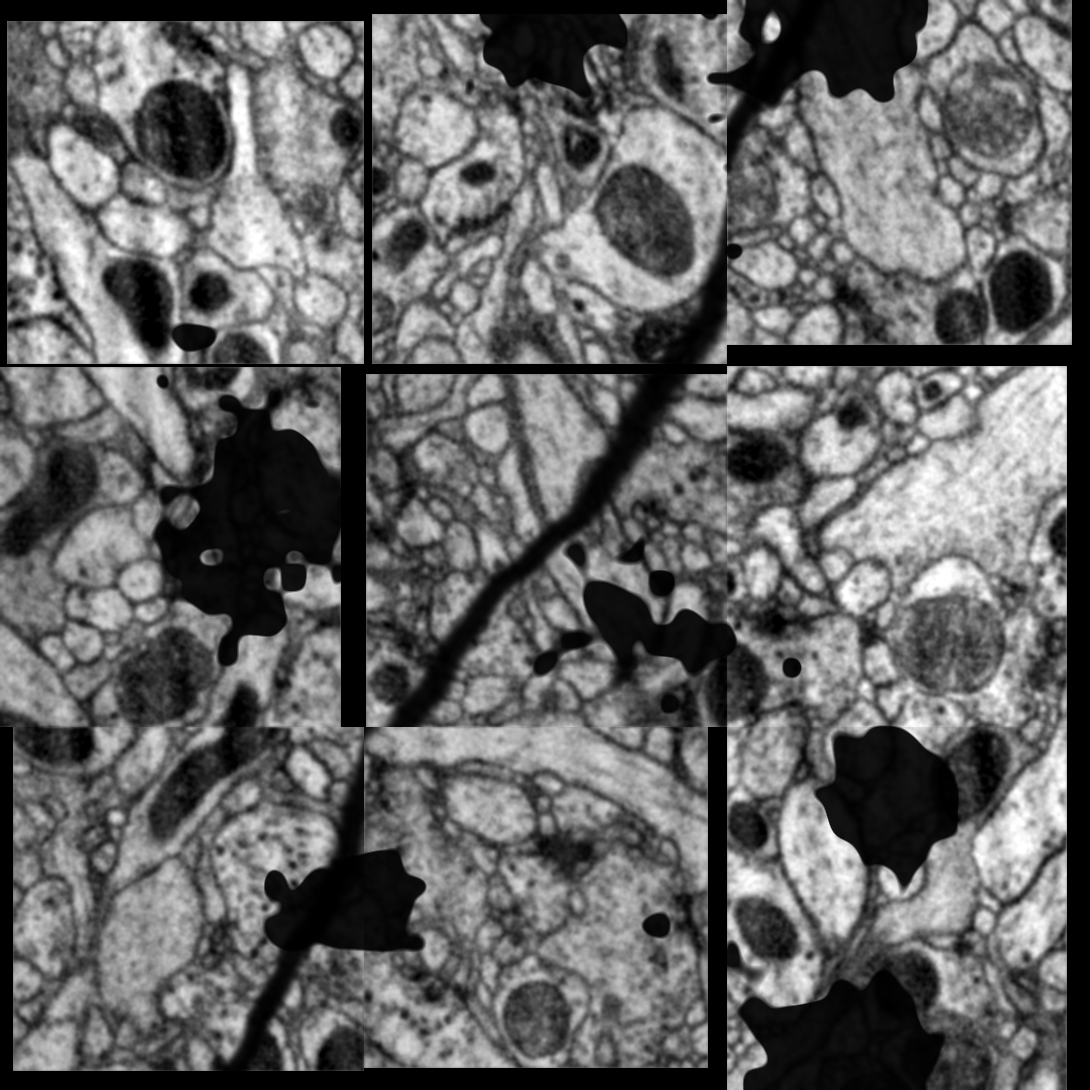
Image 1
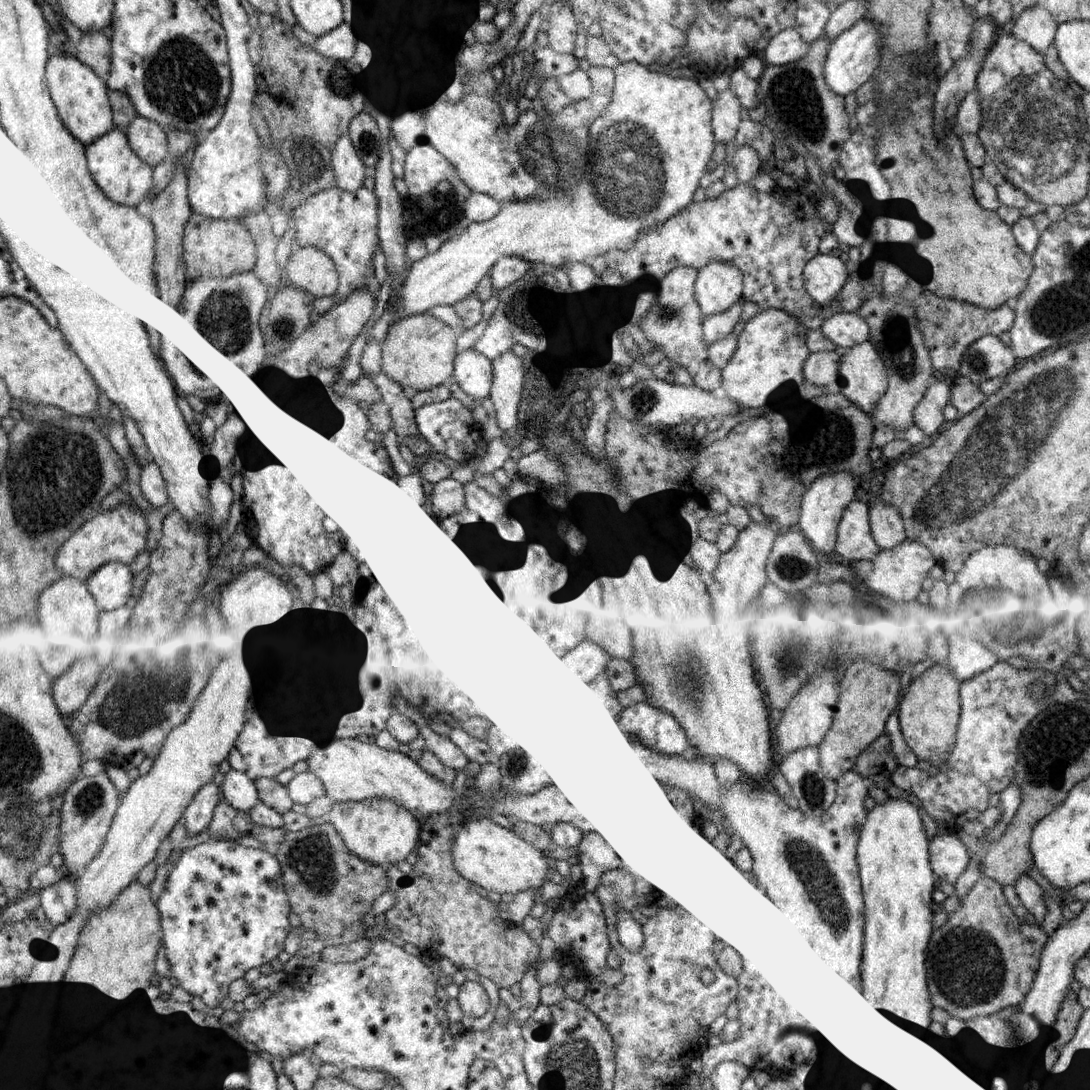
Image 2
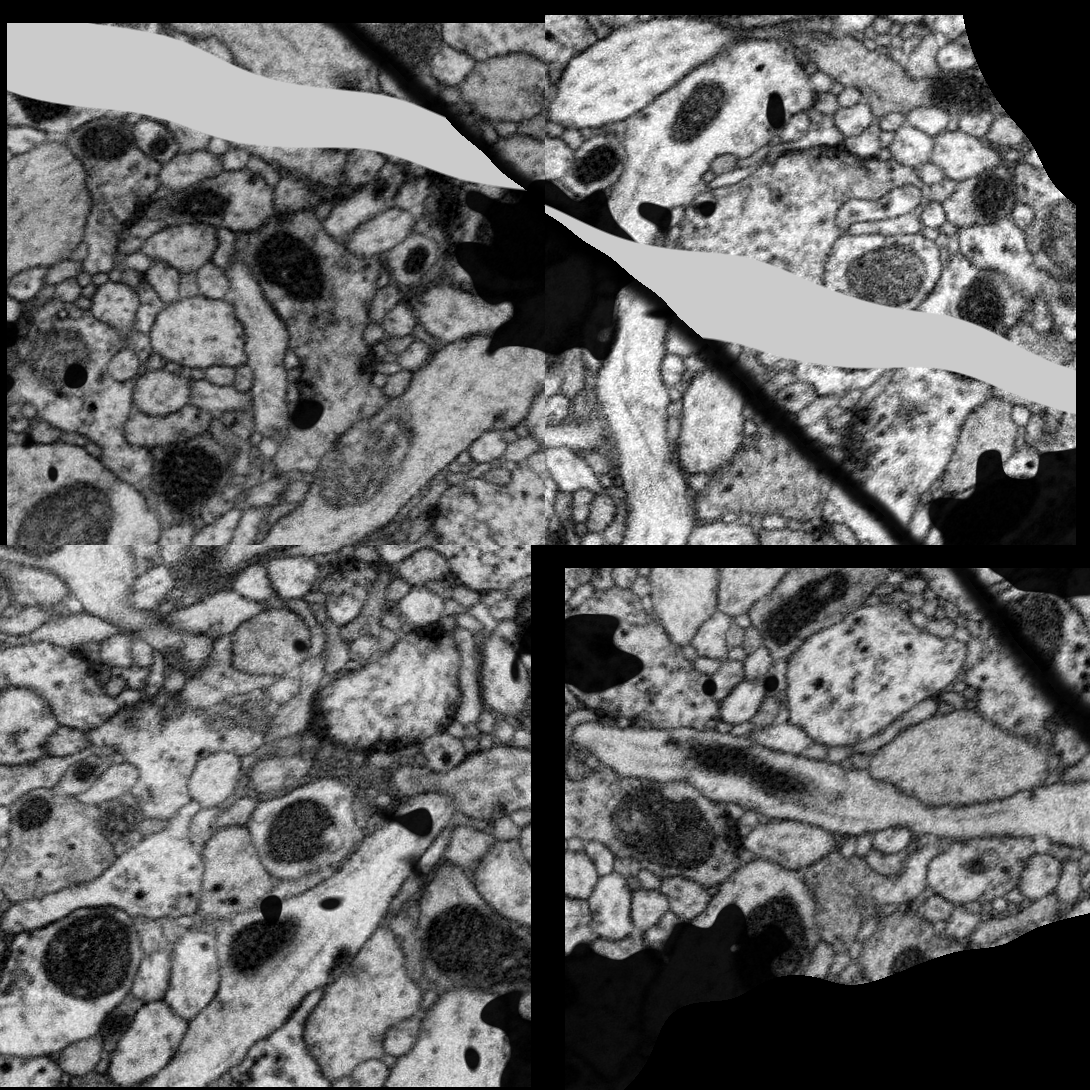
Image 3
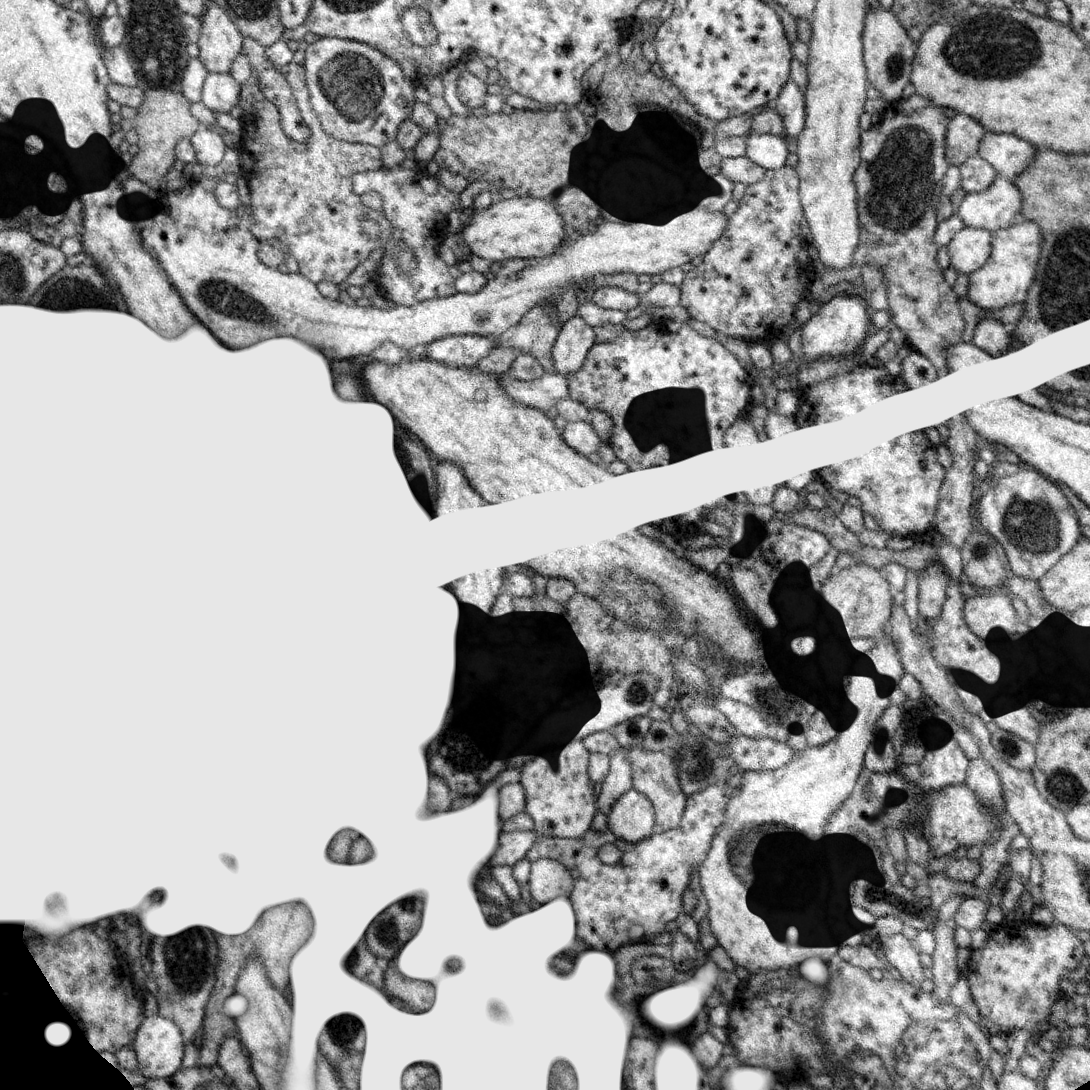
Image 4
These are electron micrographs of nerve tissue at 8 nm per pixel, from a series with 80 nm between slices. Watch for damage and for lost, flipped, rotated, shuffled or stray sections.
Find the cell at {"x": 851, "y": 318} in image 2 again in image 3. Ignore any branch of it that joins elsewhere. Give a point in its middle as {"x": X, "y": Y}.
{"x": 164, "y": 278}

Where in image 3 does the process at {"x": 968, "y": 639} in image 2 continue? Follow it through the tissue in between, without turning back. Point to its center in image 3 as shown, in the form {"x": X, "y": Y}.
{"x": 450, "y": 66}

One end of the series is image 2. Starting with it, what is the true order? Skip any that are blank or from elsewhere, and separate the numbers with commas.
2, 4, 3, 1

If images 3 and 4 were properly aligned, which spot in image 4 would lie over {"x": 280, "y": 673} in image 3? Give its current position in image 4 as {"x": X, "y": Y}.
{"x": 885, "y": 586}

